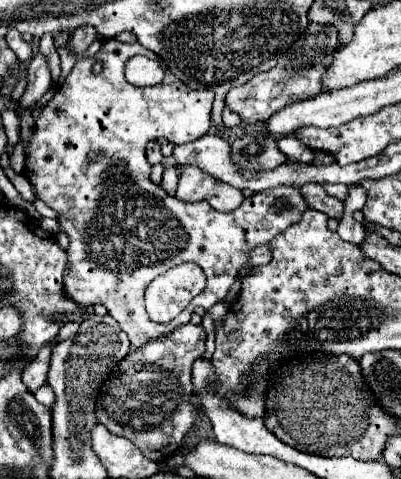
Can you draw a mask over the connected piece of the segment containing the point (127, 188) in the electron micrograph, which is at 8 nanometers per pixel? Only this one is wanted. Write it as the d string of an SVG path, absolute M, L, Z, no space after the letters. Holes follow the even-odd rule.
M112 38L102 44L96 56L84 58L74 64L68 78L58 86L54 98L42 108L42 114L36 118L34 134L24 146L24 176L34 184L38 198L58 212L58 222L70 236L68 270L64 276L68 298L84 306L104 304L110 316L128 334L130 344L134 348L140 348L142 344L166 338L176 328L188 324L196 307L210 308L216 302L222 302L230 292L238 270L248 262L250 252L262 244L268 244L288 226L296 224L310 206L298 188L278 186L246 198L240 208L224 214L216 212L214 208L210 208L210 204L204 202L180 202L168 196L158 184L152 184L150 173L153 166L148 164L144 154L146 144L156 138L166 138L169 142L180 145L204 136L210 128L214 92L188 88L178 78L174 78L168 68L162 84L136 88L124 78L124 64L134 54L144 54L154 60L154 52L142 48L140 44L118 42L116 38ZM94 62L102 62L100 74L92 72ZM182 262L196 262L204 270L208 284L204 292L196 296L174 320L174 324L156 324L144 312L144 290L156 276Z

